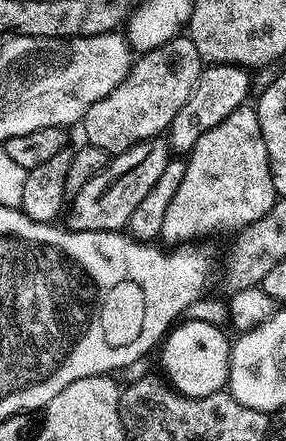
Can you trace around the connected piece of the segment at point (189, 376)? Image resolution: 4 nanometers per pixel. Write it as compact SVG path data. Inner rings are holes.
M187 320L177 323L164 337L159 349L160 364L168 375L167 383L180 395L202 398L221 391L227 385L232 350L229 337L224 337L222 329L215 328L208 320Z

